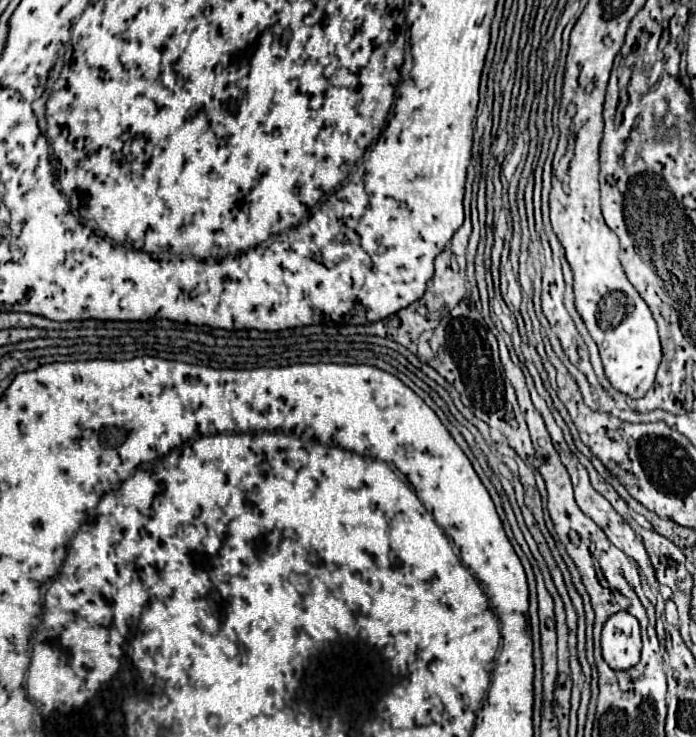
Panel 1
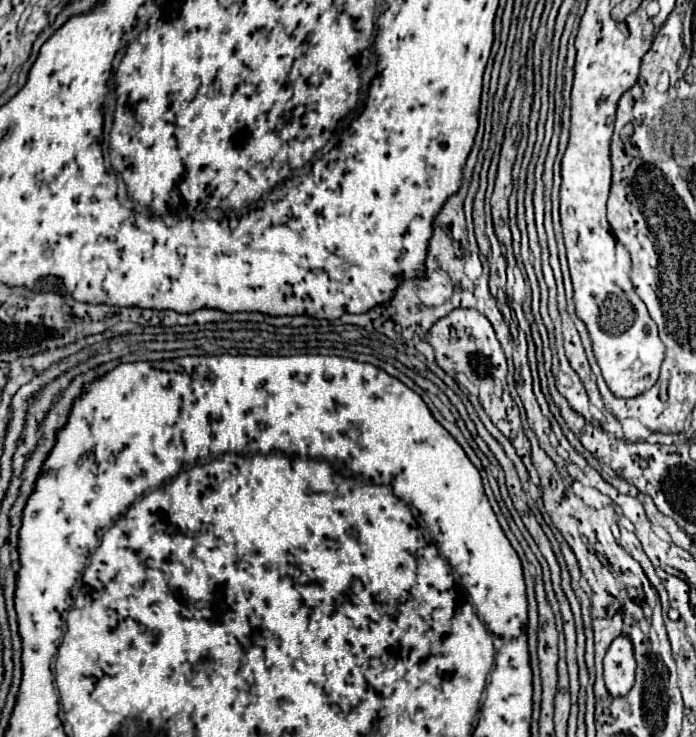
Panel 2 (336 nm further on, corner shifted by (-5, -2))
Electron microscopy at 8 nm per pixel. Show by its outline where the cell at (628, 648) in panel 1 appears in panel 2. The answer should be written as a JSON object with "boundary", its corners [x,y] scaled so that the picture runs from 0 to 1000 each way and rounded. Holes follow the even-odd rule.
{"boundary":[[[889,862],[869,889],[869,929],[881,946],[904,940],[912,924],[912,894],[909,872],[901,862]]]}

